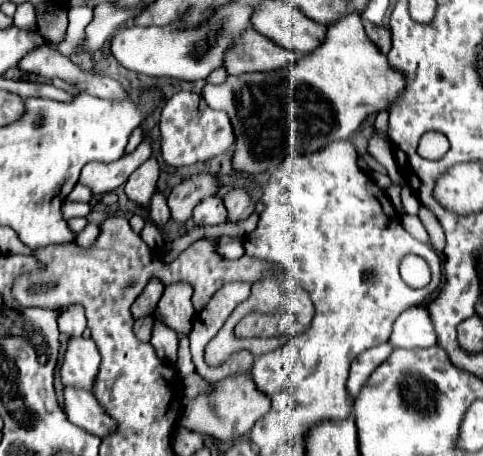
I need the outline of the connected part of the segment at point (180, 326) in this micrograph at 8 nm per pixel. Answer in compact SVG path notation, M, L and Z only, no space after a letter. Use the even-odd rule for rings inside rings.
M176 281L166 285L162 299L156 307L156 317L166 321L176 333L190 333L190 321L194 319L194 305L192 305L192 285L186 281Z

